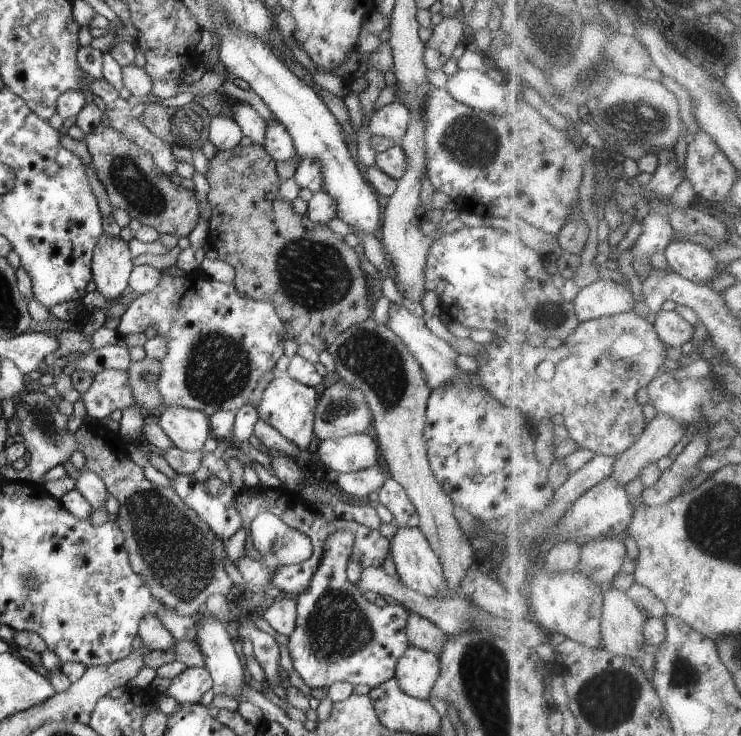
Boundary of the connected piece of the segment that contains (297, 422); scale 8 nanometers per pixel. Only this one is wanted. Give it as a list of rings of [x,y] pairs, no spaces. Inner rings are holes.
[[[287,374],[276,376],[264,388],[257,413],[259,418],[274,427],[282,436],[293,442],[301,449],[308,449],[314,438],[313,422],[315,408],[319,395],[314,387],[306,386],[297,380],[292,380]]]

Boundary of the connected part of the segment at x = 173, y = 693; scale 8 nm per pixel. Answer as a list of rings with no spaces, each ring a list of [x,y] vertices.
[[[188,667],[172,679],[171,685],[164,692],[179,703],[199,703],[206,690],[213,688],[211,674],[205,667]]]

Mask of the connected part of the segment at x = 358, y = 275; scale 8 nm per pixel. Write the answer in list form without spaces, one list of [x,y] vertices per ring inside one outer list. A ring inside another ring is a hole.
[[[251,144],[245,147],[238,145],[229,151],[217,151],[216,155],[209,162],[211,166],[208,166],[208,172],[205,174],[210,186],[207,200],[211,206],[211,217],[208,220],[207,246],[216,250],[218,260],[228,262],[234,268],[234,285],[242,296],[249,297],[255,301],[266,301],[275,308],[275,311],[284,323],[285,335],[288,340],[293,340],[298,345],[309,344],[320,353],[323,350],[327,350],[332,342],[336,340],[336,337],[347,328],[360,324],[360,322],[364,322],[364,320],[372,316],[374,311],[373,303],[368,295],[368,282],[366,282],[366,277],[360,269],[358,254],[344,241],[342,235],[333,232],[327,224],[313,223],[306,213],[302,215],[294,212],[290,201],[278,198],[277,192],[282,180],[276,170],[277,162],[264,150],[262,145]]]

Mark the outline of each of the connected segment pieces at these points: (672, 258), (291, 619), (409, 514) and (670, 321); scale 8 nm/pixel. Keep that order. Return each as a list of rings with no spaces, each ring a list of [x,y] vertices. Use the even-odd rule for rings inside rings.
[[[675,240],[664,254],[670,266],[684,278],[702,283],[716,276],[719,262],[714,253],[692,241]]]
[[[292,598],[271,599],[260,611],[261,617],[276,630],[277,634],[290,636],[294,632],[297,617],[297,602]]]
[[[388,479],[380,489],[378,503],[392,512],[394,523],[400,527],[417,527],[419,516],[402,485],[396,480]]]
[[[662,311],[657,314],[655,325],[662,340],[668,346],[681,347],[696,338],[696,325],[690,324],[684,316],[680,316],[678,312]]]

